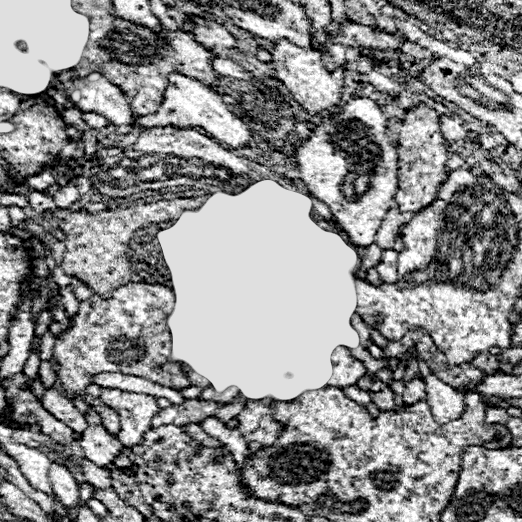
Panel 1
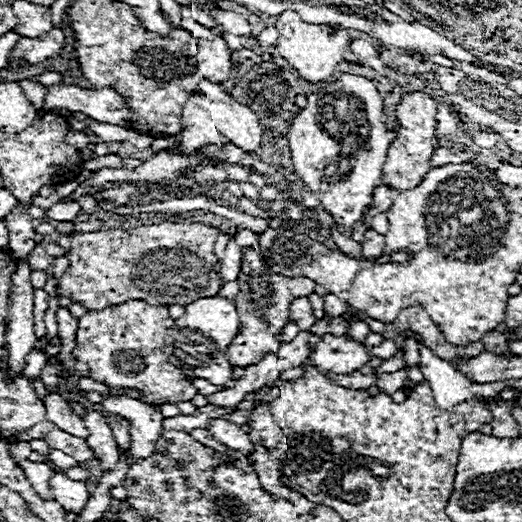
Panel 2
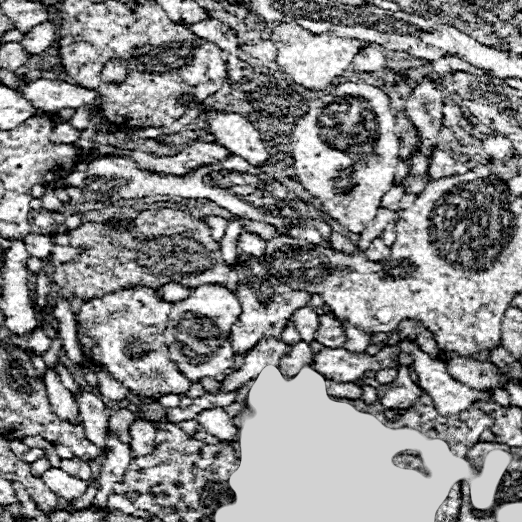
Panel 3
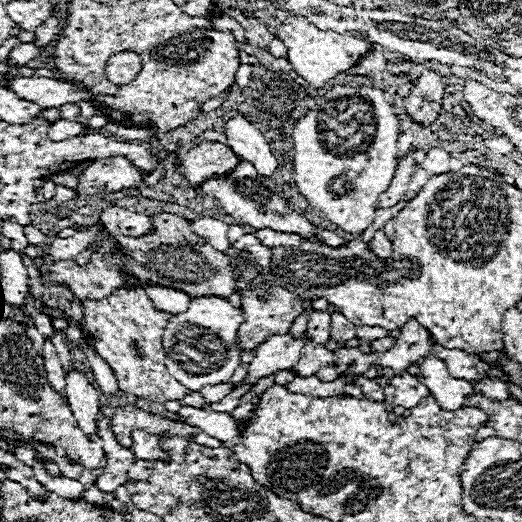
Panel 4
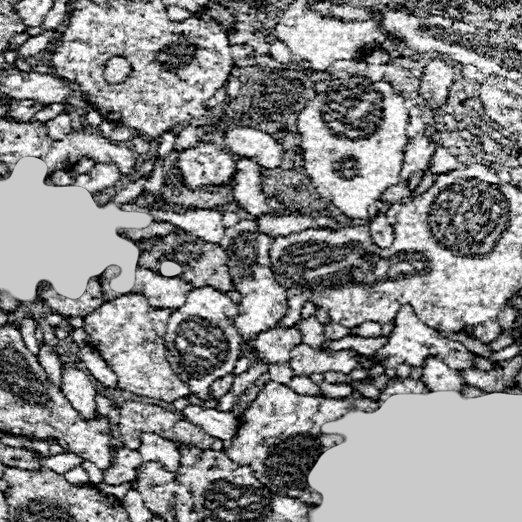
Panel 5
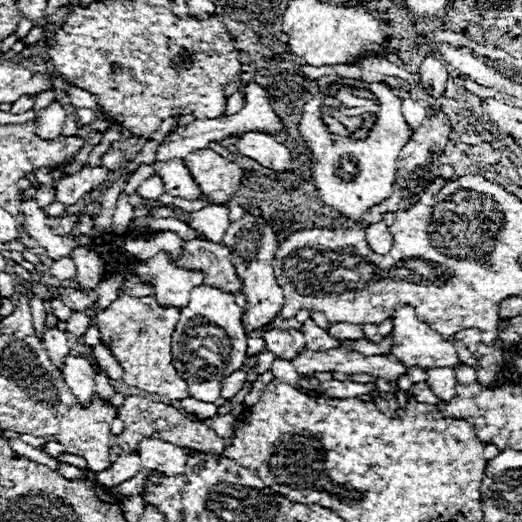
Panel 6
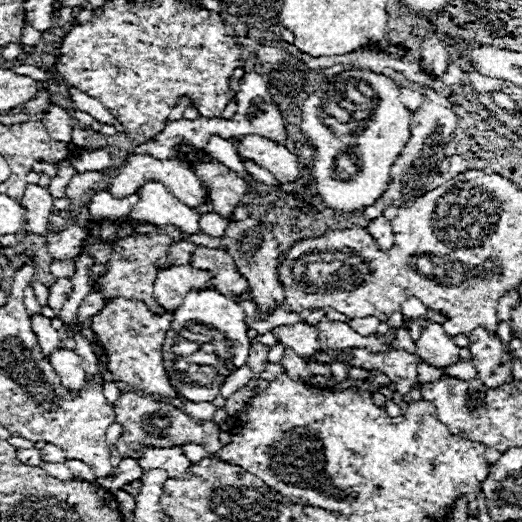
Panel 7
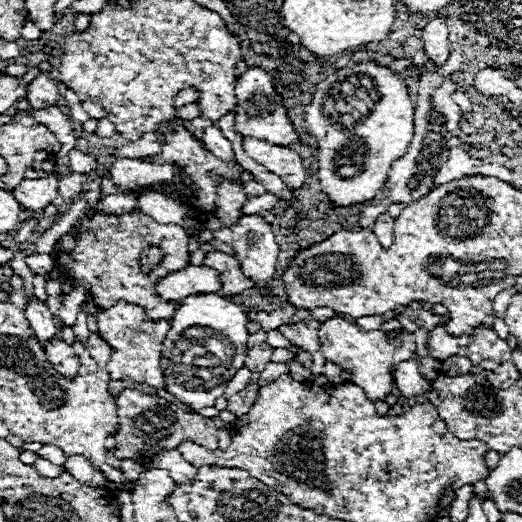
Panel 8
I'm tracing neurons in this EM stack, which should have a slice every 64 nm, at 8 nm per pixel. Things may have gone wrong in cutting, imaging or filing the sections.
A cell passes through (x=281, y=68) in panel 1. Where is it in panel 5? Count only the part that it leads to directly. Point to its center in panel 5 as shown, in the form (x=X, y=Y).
(x=320, y=39)

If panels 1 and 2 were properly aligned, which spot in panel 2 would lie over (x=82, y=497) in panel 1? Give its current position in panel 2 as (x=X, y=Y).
(x=92, y=509)

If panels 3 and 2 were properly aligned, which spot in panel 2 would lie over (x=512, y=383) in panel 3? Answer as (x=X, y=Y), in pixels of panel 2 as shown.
(x=511, y=373)

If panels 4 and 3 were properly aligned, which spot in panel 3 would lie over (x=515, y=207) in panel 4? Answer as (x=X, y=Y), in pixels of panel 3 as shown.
(x=517, y=212)

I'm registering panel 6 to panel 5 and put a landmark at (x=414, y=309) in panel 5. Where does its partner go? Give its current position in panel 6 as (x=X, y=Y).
(x=410, y=315)

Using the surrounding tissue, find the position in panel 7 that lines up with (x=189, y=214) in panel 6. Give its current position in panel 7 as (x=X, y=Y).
(x=190, y=216)

